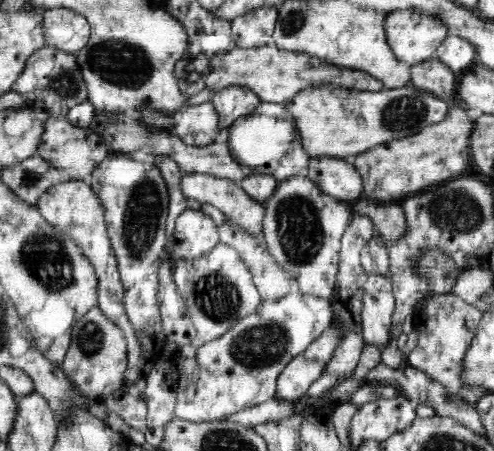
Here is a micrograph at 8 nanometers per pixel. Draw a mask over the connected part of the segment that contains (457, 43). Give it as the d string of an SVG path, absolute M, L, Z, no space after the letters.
M448 35L435 50L434 56L458 76L476 62L474 47L459 36Z

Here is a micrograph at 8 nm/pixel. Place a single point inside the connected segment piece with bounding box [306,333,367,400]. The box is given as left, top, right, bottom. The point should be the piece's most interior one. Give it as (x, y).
(346, 357)

